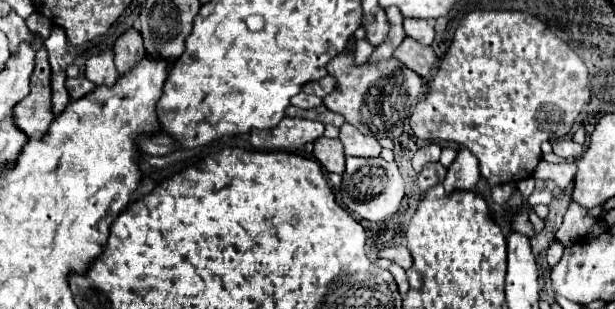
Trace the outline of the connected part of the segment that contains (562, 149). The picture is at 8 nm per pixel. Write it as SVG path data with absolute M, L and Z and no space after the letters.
M565 139L563 143L553 143L553 153L563 157L563 159L573 159L577 161L583 155L583 147L573 143L571 139Z

